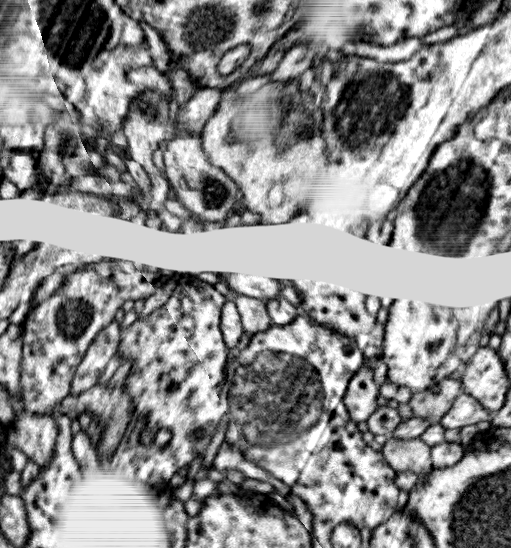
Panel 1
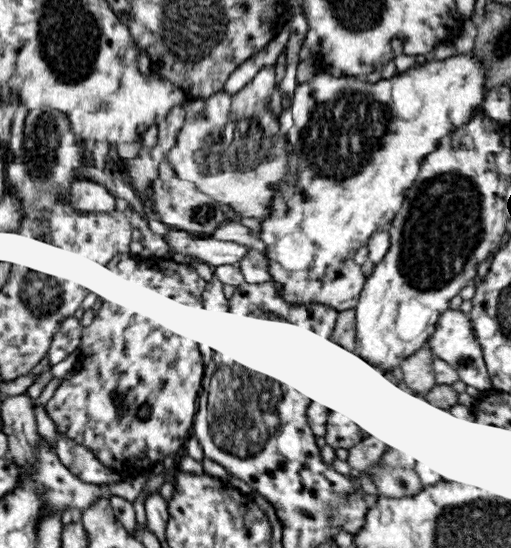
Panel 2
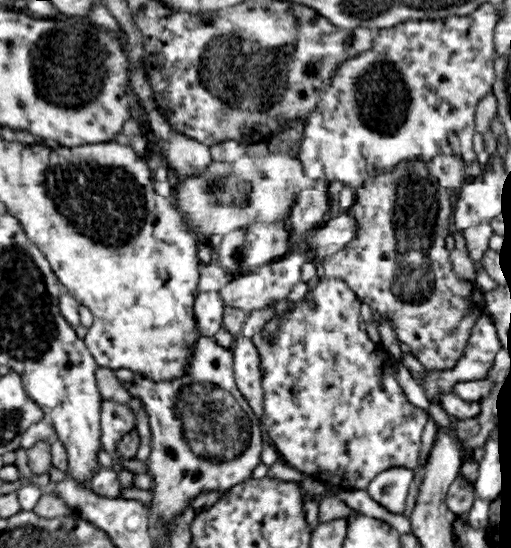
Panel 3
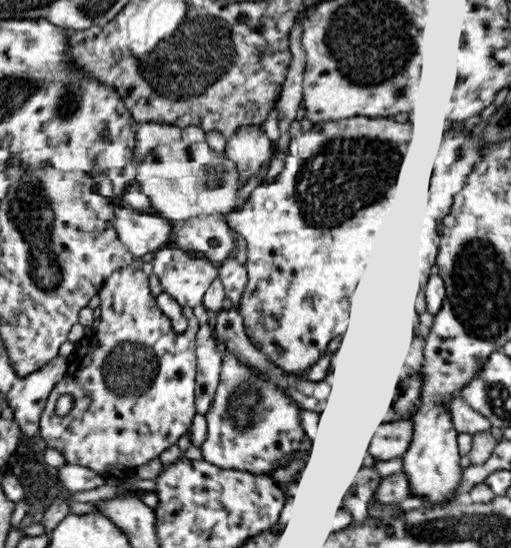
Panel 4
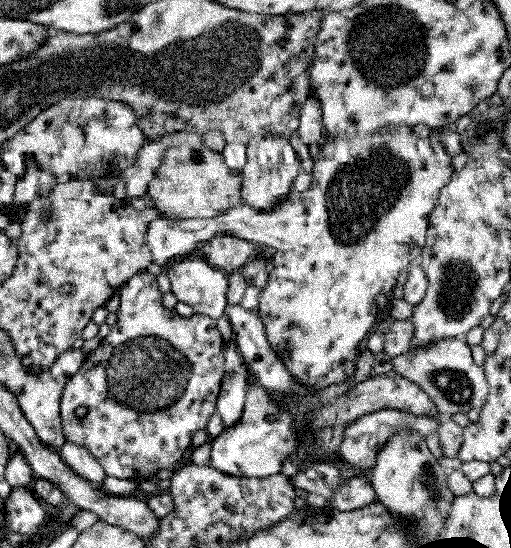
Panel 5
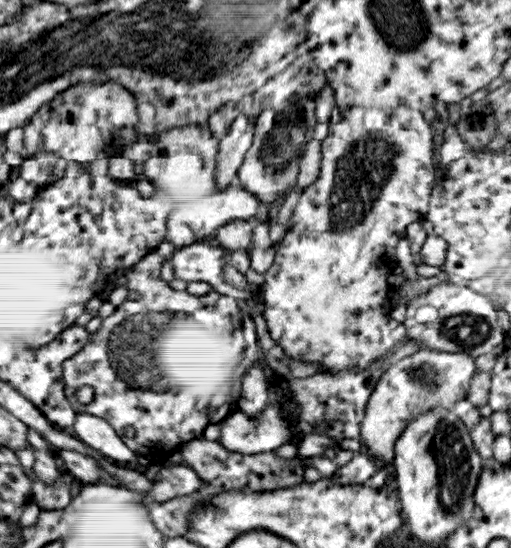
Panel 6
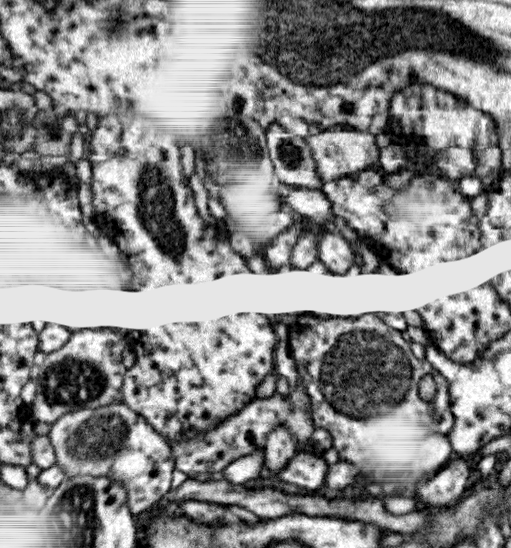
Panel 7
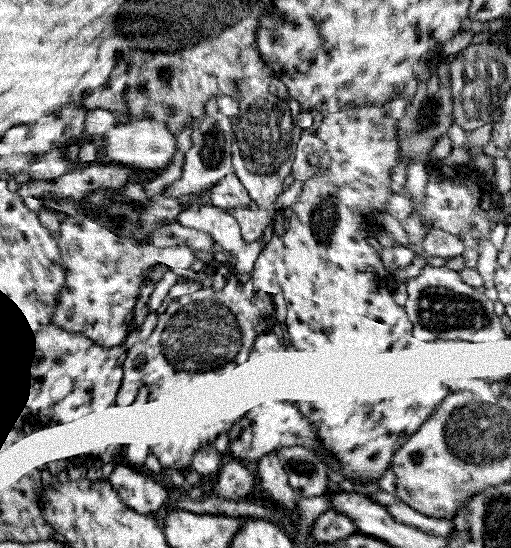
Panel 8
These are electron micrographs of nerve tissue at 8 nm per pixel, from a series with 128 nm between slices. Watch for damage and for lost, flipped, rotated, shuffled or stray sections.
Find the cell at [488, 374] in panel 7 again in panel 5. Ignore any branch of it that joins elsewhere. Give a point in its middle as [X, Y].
[38, 395]

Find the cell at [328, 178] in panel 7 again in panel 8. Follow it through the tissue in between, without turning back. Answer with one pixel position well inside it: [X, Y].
[146, 146]

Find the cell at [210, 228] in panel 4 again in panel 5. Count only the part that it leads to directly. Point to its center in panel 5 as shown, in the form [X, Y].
[229, 254]

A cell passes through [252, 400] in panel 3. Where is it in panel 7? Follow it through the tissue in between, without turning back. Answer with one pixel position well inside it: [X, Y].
[279, 448]

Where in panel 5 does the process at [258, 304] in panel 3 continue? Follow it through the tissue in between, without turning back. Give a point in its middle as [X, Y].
[193, 281]

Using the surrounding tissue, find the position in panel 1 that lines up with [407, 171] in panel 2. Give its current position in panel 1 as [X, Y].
[417, 158]

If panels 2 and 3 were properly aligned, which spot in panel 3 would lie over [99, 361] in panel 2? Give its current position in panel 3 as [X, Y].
[362, 373]

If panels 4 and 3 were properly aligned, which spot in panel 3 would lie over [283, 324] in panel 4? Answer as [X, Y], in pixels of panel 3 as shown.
[167, 346]

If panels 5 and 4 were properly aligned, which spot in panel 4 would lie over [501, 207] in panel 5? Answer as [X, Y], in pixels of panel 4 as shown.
[509, 209]

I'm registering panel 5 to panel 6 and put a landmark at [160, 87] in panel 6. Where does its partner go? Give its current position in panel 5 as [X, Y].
[152, 111]

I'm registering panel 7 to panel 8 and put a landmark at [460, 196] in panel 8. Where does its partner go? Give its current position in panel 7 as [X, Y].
[52, 210]

